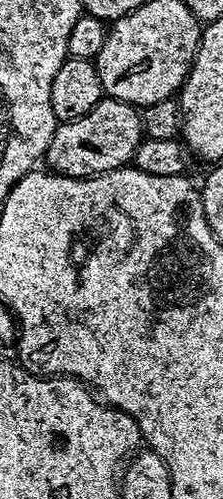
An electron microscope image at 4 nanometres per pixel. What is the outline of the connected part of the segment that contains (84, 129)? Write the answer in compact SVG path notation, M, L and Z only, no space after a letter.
M102 96L101 101L95 103L91 111L87 111L87 115L58 124L55 135L51 135L51 143L47 147L43 161L44 164L49 164L46 166L52 172L61 173L64 177L98 177L101 173L126 168L132 162L135 151L140 147L142 140L143 130L138 106L129 105L114 97Z

